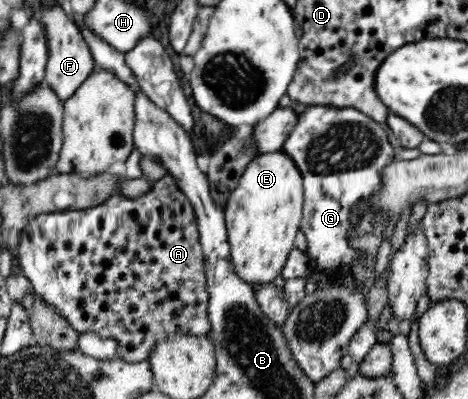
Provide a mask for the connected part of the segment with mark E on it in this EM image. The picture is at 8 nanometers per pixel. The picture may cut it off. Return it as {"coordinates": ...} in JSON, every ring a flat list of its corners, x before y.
{"coordinates":[[281,149,275,152,259,153,243,171,235,190,227,204,223,206,227,236,231,245,231,261,235,263,235,273,253,286,255,283,272,283,286,263,287,255,295,248,294,240,300,231,304,206,303,175,291,155]]}

